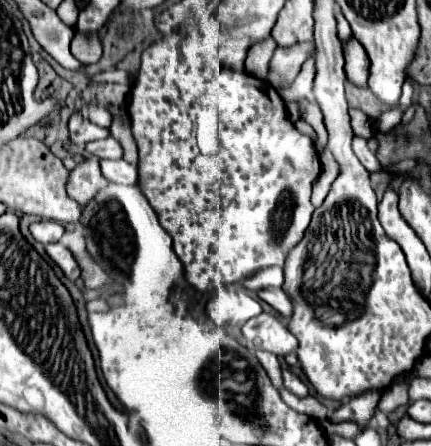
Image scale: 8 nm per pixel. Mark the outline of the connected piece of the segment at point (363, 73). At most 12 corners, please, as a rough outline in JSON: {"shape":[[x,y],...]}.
{"shape":[[358,40],[344,44],[344,70],[350,84],[366,88],[370,60]]}

